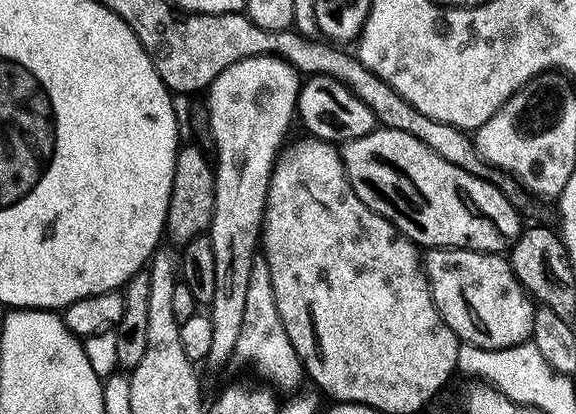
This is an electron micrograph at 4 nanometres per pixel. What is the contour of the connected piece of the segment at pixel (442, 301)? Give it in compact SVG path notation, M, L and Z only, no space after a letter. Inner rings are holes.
M431 248L424 256L424 271L439 314L458 336L459 341L496 351L516 347L531 339L536 308L510 268L509 259L505 255L496 252L473 252L467 248Z

